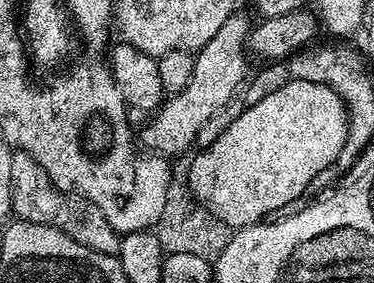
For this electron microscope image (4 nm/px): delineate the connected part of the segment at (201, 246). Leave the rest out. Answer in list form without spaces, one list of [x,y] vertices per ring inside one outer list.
[[[177,157],[172,163],[172,176],[170,188],[167,189],[166,203],[162,215],[156,222],[154,233],[162,244],[165,253],[177,254],[178,252],[190,255],[202,255],[207,258],[216,257],[224,250],[228,243],[226,237],[228,225],[218,217],[214,217],[204,206],[199,206],[192,191],[188,187],[190,160],[187,157]]]

